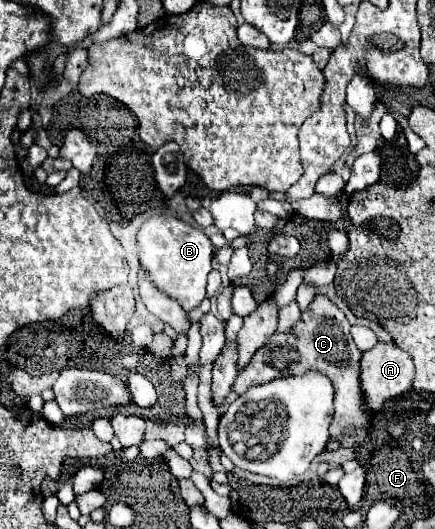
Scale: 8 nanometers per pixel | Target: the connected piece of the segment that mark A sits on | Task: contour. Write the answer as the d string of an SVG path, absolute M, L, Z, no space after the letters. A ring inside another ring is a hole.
M378 343L370 351L362 355L360 361L360 381L364 385L364 395L368 401L368 409L372 413L382 411L382 403L392 395L402 395L412 389L414 381L414 361L412 357L400 349L396 343Z

